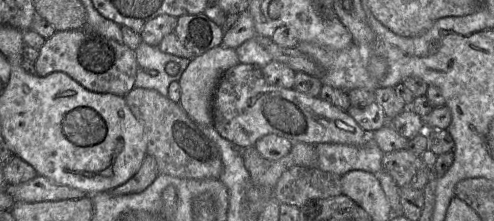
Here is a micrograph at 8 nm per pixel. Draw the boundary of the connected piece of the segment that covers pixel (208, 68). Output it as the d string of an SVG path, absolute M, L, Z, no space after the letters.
M217 46L207 52L194 56L185 71L179 84L181 97L179 104L187 116L200 128L200 126L213 125L212 98L221 76L230 68L240 63L235 49Z

